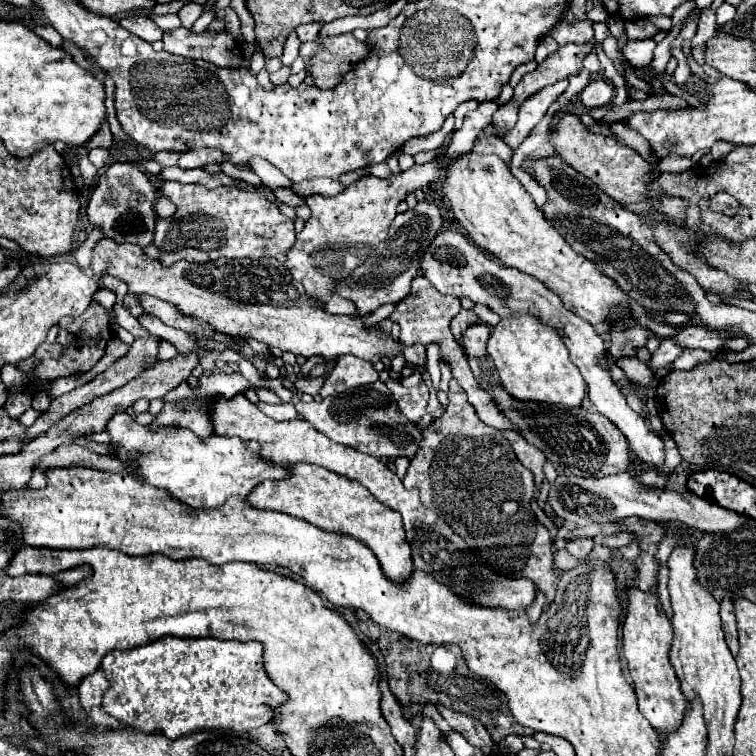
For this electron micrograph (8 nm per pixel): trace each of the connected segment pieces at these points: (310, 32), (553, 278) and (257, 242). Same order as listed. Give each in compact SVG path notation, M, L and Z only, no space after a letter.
M311 23L311 25L299 25L299 27L295 29L295 33L297 33L299 41L301 41L301 43L305 43L305 41L313 41L313 39L317 39L319 27L321 27L321 23Z
M469 151L453 157L443 173L445 179L441 181L441 191L449 199L455 219L477 247L497 257L503 265L541 281L549 291L559 295L571 311L591 325L605 323L609 309L613 307L621 307L621 313L629 313L629 297L615 285L615 281L599 273L591 261L575 253L571 245L563 241L555 227L535 207L531 195L511 175L501 157Z
M165 181L161 185L161 193L167 199L177 199L177 211L167 219L159 219L155 227L153 243L159 247L161 261L165 265L179 259L207 263L219 257L275 257L283 261L285 249L295 241L293 221L259 191L241 191L237 187L207 189L199 183L183 185L177 181Z

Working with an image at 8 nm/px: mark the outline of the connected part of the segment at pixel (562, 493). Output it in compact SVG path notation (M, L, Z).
M617 473L617 475L601 477L601 479L559 475L555 483L551 485L549 503L559 517L569 519L577 525L607 523L607 521L617 521L617 519L637 515L637 517L651 519L651 521L679 521L703 533L731 533L731 531L745 527L747 523L747 517L743 517L741 513L709 503L691 491L677 493L677 491L643 487L641 483L635 481L635 473Z

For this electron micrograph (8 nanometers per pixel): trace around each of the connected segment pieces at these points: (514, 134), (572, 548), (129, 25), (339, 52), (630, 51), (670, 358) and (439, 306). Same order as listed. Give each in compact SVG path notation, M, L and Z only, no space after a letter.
M561 79L561 81L553 83L553 85L543 87L541 91L533 93L531 97L527 97L521 103L521 107L519 107L519 121L517 121L515 129L511 129L509 133L505 133L503 141L511 149L515 149L531 133L531 129L545 117L545 113L551 107L551 103L557 101L557 97L567 89L567 85L569 85L569 81Z
M583 537L583 539L571 539L569 543L567 543L567 551L571 553L571 555L575 555L575 557L579 557L579 559L583 559L589 551L593 549L593 541L591 541L591 537Z
M129 15L129 17L123 17L119 23L121 23L129 33L133 33L133 35L137 35L137 37L141 37L143 41L149 41L149 43L153 43L153 41L157 41L157 39L163 37L163 31L155 25L155 21L153 21L151 17Z
M351 33L325 39L323 51L313 55L309 61L315 85L319 89L331 89L339 85L345 73L369 57L369 51L369 45L365 41L357 41Z
M645 39L645 41L627 41L625 49L623 49L623 55L625 59L633 65L633 67L645 67L651 63L651 57L653 57L653 49L655 49L655 43L651 39Z
M661 339L661 345L659 349L653 353L653 359L651 359L651 369L659 369L659 367L667 367L671 365L679 355L681 355L681 347L677 345L675 339Z
M423 275L415 277L413 285L411 285L411 293L397 305L397 309L391 313L391 321L399 323L401 327L401 335L399 335L399 341L403 341L405 345L413 345L413 343L421 343L421 345L429 345L431 341L439 343L441 345L441 357L449 361L451 365L451 371L453 371L453 379L465 389L465 393L469 395L469 403L475 407L479 419L493 427L493 429L511 429L511 425L507 425L507 417L503 417L503 413L499 413L495 409L495 403L491 401L491 395L487 391L483 391L479 387L479 383L475 381L471 369L469 369L469 363L467 363L467 357L463 353L463 347L453 339L453 333L449 329L449 323L451 319L459 313L461 309L461 303L457 297L451 297L451 295L441 295Z

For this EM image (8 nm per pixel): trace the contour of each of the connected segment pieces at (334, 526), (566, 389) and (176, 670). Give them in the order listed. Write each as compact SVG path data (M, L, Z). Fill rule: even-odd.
M291 463L285 469L289 471L287 479L261 481L249 493L247 501L251 507L287 513L287 515L309 521L311 525L315 525L319 529L351 535L375 551L375 555L383 567L383 573L387 573L389 579L403 581L411 575L411 569L413 569L411 549L407 545L399 513L395 513L393 509L379 503L363 485L359 485L347 477L335 475L329 469L323 469L319 465Z
M527 313L503 317L493 327L493 333L487 341L487 353L495 363L503 387L515 399L575 407L585 395L587 385L577 365L573 365L569 359L563 337L551 325L543 325L539 317L531 317Z
M161 637L147 645L125 651L113 649L103 657L101 667L111 681L111 689L107 689L103 695L103 709L123 725L147 733L163 733L169 739L177 739L197 729L245 733L269 723L273 719L273 711L287 701L287 693L281 691L265 673L263 645L259 641Z

